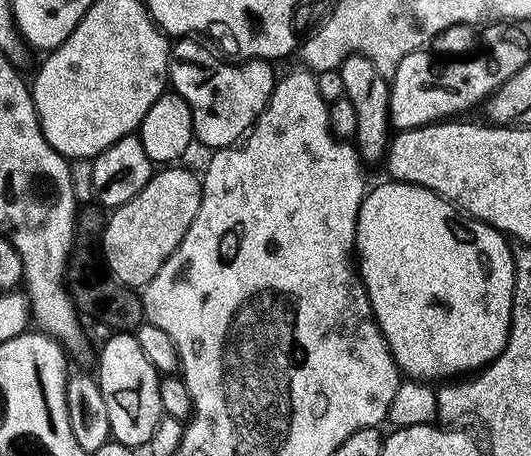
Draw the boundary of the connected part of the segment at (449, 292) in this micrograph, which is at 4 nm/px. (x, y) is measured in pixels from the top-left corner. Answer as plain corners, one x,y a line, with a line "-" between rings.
386,182
377,186
372,192
370,190
364,196
362,205
359,207
358,224
355,227
355,257
359,277
363,280
363,288
367,290
375,319
389,345
391,355
395,358
395,363
404,376
420,381
436,381
435,379
447,381
452,377
462,376
464,373
477,372
480,368
493,362
505,349
506,337
510,329
511,302
514,295
515,271
512,248
503,232
495,227
490,227
488,223
471,221
468,222
468,227
463,223
458,223
455,220
456,208
447,200
442,199
440,195
434,195
429,189
412,183

